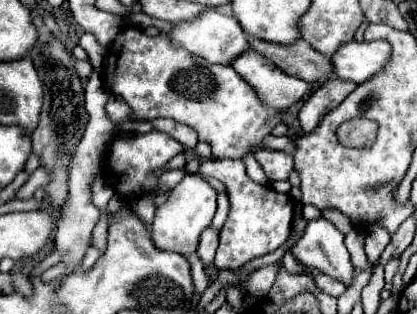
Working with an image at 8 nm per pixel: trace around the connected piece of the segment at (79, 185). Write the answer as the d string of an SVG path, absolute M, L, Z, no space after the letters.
M98 72L90 74L90 80L86 84L86 112L88 112L88 124L84 130L84 136L76 148L76 154L70 162L68 168L68 188L70 188L70 198L56 222L56 248L64 252L64 262L80 262L84 258L84 252L88 248L88 240L92 236L92 230L100 218L100 210L90 202L90 182L94 174L98 172L104 150L108 150L108 144L114 140L114 122L106 114L106 100L108 100L108 90L104 84L104 78Z

